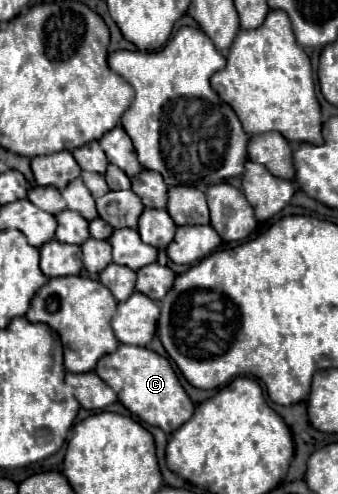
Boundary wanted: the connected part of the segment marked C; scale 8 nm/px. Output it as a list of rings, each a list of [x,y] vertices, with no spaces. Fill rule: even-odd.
[[[119,344],[113,354],[107,354],[97,362],[95,372],[107,386],[113,386],[113,390],[117,390],[119,402],[133,416],[151,426],[159,426],[165,434],[171,434],[193,416],[195,404],[189,400],[187,392],[179,384],[179,378],[173,372],[171,364],[153,350]]]

